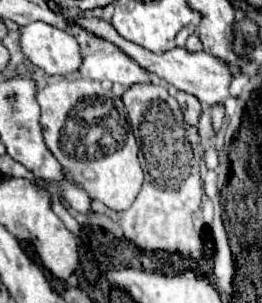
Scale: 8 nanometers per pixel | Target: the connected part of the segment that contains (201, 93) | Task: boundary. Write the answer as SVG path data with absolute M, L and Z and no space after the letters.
M78 19L78 21L80 21L86 29L94 31L96 35L100 35L100 37L108 39L110 43L114 43L118 49L122 49L126 55L130 55L140 67L150 69L150 71L156 73L160 79L166 79L166 81L168 81L170 85L174 85L178 91L184 91L184 93L190 93L190 95L198 97L202 105L208 105L208 107L224 105L224 103L232 97L232 95L230 95L230 89L228 89L228 87L230 87L230 81L240 75L240 69L238 69L236 65L232 65L232 63L226 63L226 61L222 61L222 59L218 59L218 57L214 57L214 55L208 55L208 53L204 53L204 51L200 51L200 53L186 53L184 47L170 49L170 51L166 51L166 53L156 55L156 53L150 53L148 49L142 49L140 45L134 45L134 43L118 37L116 29L114 29L110 23L102 21L102 19Z

